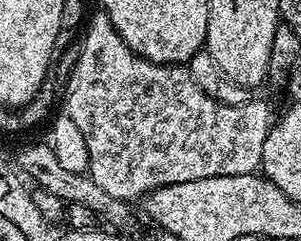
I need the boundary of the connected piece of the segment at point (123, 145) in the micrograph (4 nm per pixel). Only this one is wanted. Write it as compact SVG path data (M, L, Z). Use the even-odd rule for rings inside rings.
M107 22L101 23L102 25L87 24L83 25L85 28L84 37L80 40L80 53L77 54L76 65L73 66L72 73L68 76L68 93L65 96L63 93L62 104L64 100L63 111L70 118L70 122L74 122L74 126L78 126L82 138L86 138L86 150L90 150L87 175L91 176L95 184L102 186L102 190L106 190L106 194L114 194L114 198L122 198L126 202L133 202L132 200L136 199L139 201L155 188L162 186L174 186L178 182L198 182L198 178L250 174L260 168L262 146L266 146L268 130L274 123L274 115L272 116L266 101L250 98L242 106L226 106L222 102L210 98L210 94L206 94L206 90L202 90L202 86L198 86L198 82L194 82L187 67L178 64L142 63L140 55L134 50L130 50L130 46L126 46L126 42L122 42L122 34L118 34L118 30L114 30L111 24Z

